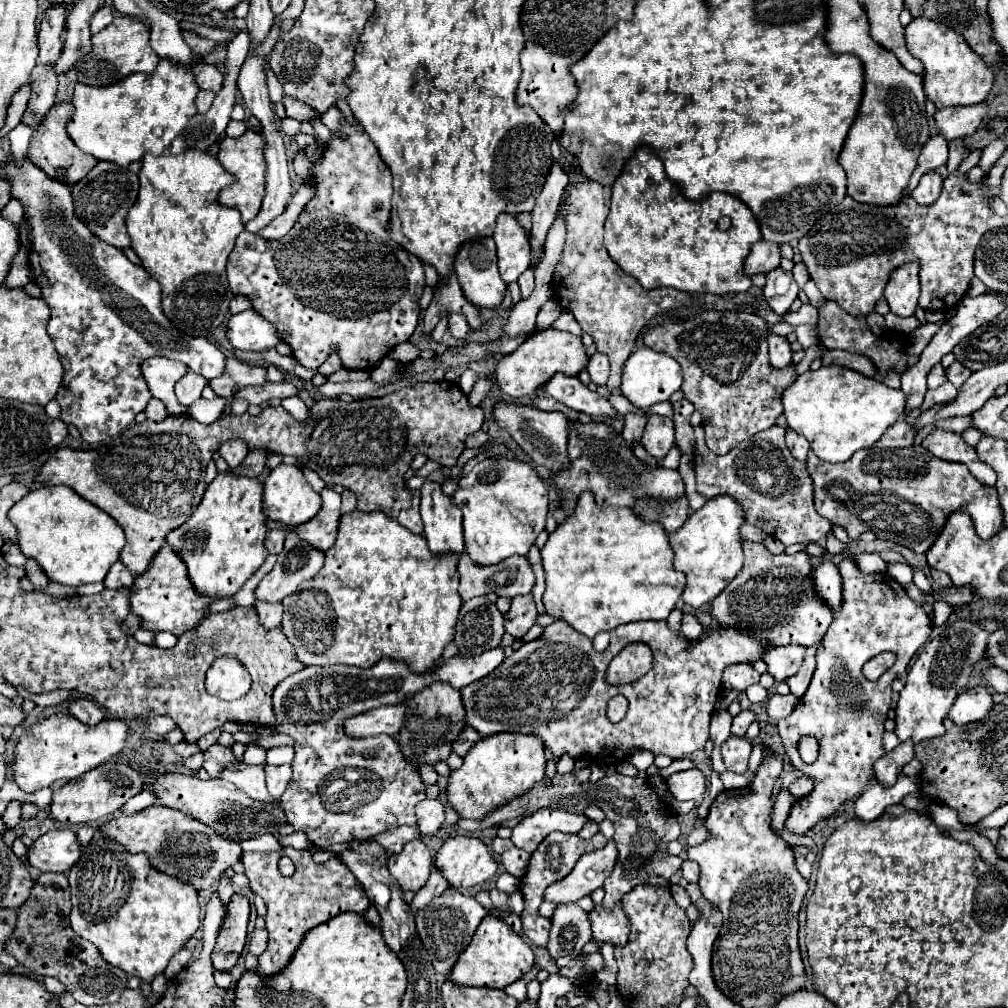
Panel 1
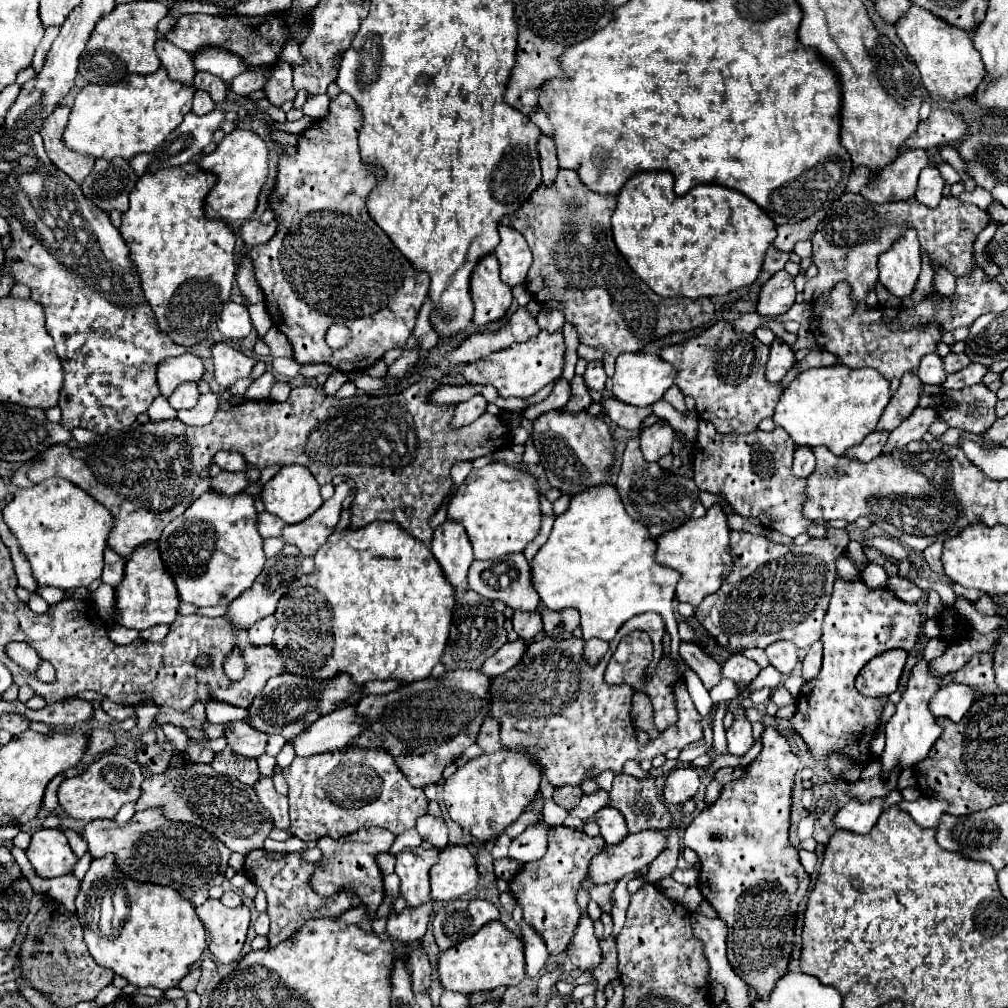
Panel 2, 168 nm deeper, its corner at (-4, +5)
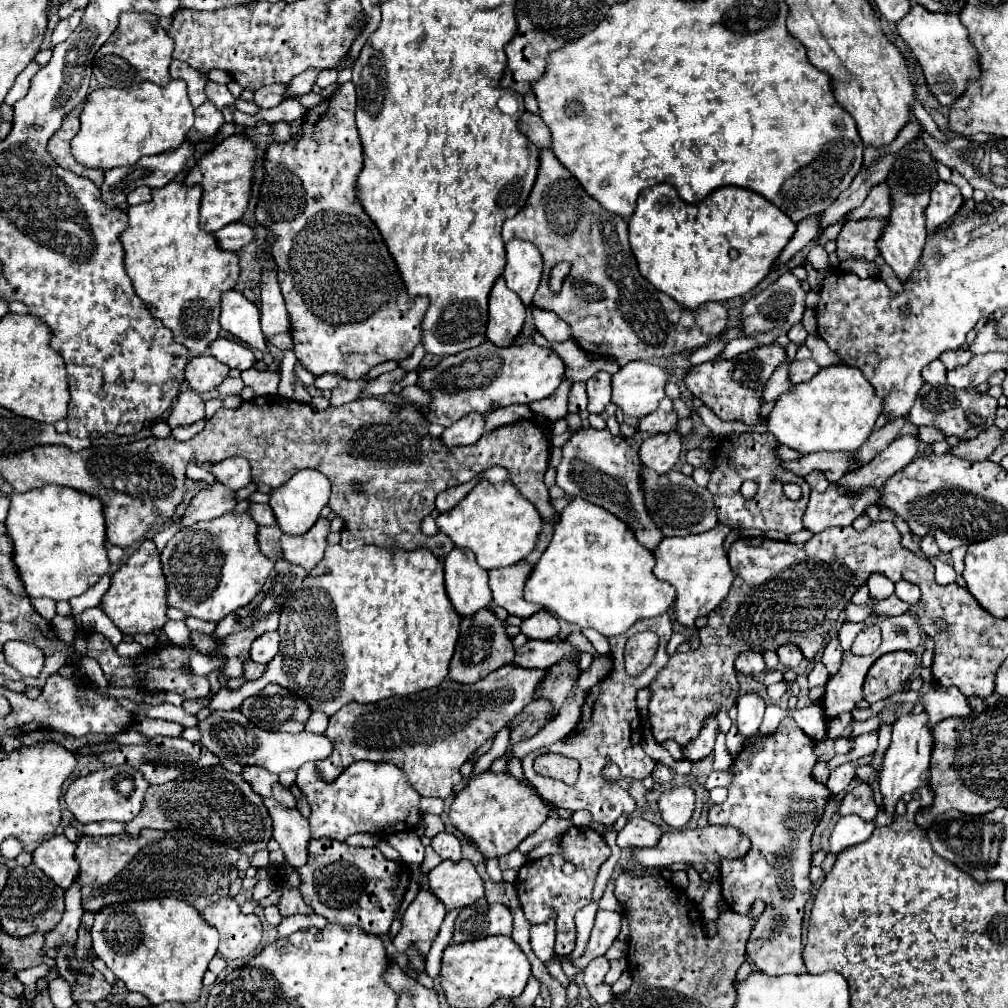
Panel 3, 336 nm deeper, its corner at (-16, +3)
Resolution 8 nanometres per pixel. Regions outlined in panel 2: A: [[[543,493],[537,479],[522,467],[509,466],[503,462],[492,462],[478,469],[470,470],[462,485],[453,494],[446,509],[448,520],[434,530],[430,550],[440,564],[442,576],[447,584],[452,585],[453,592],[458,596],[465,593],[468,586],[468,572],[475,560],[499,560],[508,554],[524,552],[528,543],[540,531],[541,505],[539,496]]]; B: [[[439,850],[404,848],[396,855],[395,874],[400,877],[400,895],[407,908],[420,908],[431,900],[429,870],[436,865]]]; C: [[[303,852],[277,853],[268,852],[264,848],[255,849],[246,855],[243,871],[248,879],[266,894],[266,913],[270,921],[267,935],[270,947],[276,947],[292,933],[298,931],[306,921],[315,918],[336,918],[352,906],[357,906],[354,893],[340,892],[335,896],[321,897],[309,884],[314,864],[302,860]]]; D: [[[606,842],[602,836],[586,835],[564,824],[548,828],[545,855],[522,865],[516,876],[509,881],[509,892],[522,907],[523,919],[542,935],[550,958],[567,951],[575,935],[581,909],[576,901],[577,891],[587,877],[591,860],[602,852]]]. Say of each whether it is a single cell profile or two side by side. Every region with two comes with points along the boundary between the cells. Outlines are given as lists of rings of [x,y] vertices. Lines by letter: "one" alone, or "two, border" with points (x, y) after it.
A: two, border (448, 520), (458, 523), (463, 528), (472, 547), (474, 560)
B: one
C: one
D: one

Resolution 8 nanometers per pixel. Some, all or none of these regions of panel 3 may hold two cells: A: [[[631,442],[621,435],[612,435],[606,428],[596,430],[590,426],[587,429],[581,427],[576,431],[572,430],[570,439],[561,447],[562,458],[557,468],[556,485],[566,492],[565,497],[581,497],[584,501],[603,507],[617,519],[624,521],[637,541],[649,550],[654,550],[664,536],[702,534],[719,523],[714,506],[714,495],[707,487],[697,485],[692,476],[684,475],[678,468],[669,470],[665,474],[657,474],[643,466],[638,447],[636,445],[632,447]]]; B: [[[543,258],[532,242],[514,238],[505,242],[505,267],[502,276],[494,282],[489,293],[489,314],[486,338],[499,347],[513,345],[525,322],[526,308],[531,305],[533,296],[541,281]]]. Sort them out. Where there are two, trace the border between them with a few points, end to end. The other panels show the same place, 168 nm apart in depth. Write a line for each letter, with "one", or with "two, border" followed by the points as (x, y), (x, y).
A: two, border (642, 465), (639, 470), (639, 481), (643, 503), (653, 523), (665, 535)
B: two, border (502, 275), (505, 284), (517, 294), (520, 301), (526, 306)

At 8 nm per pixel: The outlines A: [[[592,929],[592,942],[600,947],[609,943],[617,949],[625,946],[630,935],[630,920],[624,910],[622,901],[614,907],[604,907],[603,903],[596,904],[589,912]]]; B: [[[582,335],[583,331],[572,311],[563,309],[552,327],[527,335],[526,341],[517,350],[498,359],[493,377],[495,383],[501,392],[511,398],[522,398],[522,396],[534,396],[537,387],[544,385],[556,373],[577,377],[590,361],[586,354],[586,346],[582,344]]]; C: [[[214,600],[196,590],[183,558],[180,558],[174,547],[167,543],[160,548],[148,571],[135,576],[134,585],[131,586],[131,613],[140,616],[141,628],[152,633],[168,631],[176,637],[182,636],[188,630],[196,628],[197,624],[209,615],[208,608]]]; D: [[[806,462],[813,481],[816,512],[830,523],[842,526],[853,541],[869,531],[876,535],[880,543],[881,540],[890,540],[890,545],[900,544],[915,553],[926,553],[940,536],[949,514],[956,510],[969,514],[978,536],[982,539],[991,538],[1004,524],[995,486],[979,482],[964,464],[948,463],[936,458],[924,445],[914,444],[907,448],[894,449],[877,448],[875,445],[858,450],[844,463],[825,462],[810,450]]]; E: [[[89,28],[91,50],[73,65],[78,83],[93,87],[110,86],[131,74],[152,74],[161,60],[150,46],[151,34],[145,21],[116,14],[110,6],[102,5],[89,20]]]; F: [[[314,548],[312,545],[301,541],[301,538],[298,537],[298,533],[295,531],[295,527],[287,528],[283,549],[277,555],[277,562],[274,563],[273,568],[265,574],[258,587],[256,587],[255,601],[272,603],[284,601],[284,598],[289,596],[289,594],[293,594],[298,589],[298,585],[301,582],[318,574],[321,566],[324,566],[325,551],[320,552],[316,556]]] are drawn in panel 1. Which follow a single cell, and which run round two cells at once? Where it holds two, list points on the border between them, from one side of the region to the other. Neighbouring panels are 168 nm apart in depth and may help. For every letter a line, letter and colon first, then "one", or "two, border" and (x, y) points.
A: one
B: two, border (552, 327), (569, 331), (580, 337)
C: one
D: one
E: two, border (116, 14), (109, 23), (91, 35)
F: one

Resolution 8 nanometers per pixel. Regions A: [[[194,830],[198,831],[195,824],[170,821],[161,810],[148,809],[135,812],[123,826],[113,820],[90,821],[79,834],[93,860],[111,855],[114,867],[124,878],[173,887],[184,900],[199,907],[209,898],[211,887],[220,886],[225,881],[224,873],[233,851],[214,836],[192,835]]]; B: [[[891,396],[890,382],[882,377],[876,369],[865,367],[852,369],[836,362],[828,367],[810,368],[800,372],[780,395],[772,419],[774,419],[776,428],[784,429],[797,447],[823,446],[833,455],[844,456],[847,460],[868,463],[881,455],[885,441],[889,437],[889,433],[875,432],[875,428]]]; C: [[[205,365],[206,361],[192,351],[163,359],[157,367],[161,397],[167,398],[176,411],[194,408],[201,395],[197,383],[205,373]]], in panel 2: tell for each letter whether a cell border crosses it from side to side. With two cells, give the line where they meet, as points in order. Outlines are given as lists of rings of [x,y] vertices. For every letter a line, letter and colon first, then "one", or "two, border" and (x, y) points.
A: one
B: two, border (874, 432), (870, 432), (859, 442), (849, 447), (843, 453), (844, 455)
C: two, border (196, 384), (192, 382), (182, 383), (167, 398)

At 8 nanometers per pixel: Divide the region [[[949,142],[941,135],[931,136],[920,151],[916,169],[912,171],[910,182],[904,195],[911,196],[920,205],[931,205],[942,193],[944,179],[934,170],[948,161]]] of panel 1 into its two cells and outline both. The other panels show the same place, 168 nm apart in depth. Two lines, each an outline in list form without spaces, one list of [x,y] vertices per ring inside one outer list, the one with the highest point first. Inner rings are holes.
[[[941,135],[931,136],[928,142],[924,144],[924,148],[920,151],[920,156],[917,160],[916,169],[912,171],[910,182],[908,183],[907,190],[904,191],[904,195],[909,195],[913,187],[917,186],[917,183],[926,172],[931,172],[946,164],[948,161],[948,147],[949,142]]]
[[[935,171],[926,172],[920,177],[917,186],[913,187],[909,196],[920,205],[931,205],[938,200],[942,193],[944,179]]]

